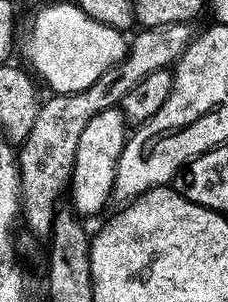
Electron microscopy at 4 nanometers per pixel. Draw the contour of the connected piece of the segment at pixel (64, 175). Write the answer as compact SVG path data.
M180 23L179 25L159 26L142 30L136 38L130 42L129 53L115 69L109 70L91 87L81 94L52 96L42 104L41 111L35 121L35 126L28 139L20 146L18 152L18 167L20 169L20 199L21 199L21 219L25 223L28 231L37 239L43 241L50 240L53 234L54 219L59 210L57 201L63 188L68 188L72 180L72 173L75 170L75 162L79 147L79 140L83 137L83 132L87 129L88 122L99 113L112 111L118 108L125 97L139 85L157 71L164 71L172 68L183 53L186 52L192 43L195 33L192 32L190 24Z

